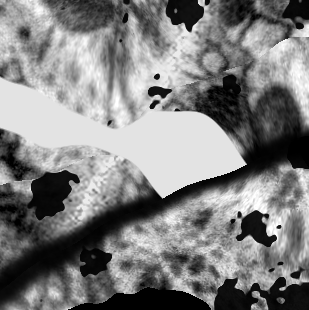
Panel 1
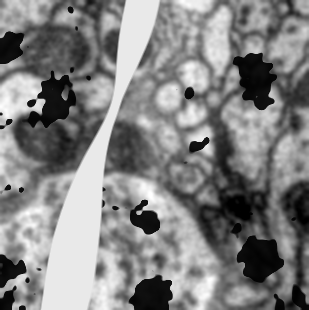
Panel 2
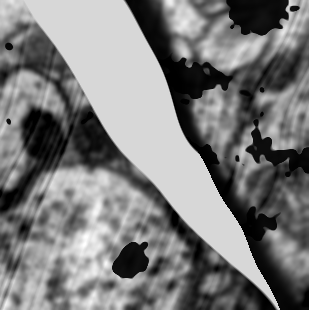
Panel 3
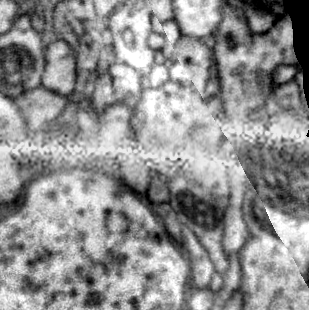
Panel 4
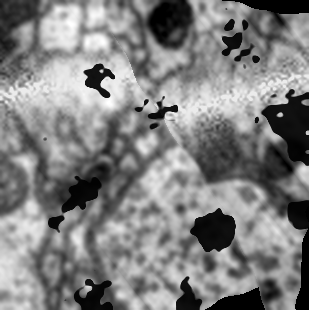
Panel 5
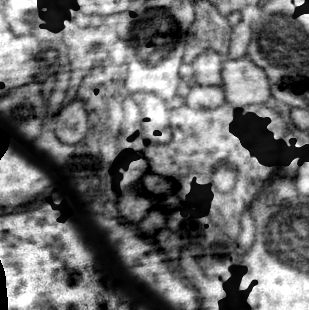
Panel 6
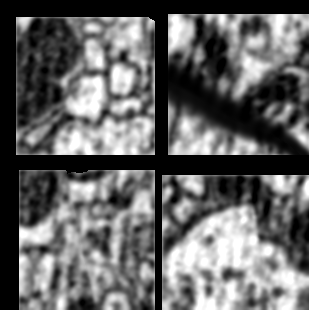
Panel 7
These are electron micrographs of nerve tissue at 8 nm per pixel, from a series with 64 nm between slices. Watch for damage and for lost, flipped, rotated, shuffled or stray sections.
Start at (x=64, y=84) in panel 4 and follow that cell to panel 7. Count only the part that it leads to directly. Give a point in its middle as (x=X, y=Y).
(x=116, y=308)

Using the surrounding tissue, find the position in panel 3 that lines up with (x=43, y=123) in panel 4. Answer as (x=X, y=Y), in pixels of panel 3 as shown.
(x=78, y=109)

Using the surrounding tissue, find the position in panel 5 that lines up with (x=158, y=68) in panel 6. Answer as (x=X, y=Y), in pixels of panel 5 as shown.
(x=165, y=50)

